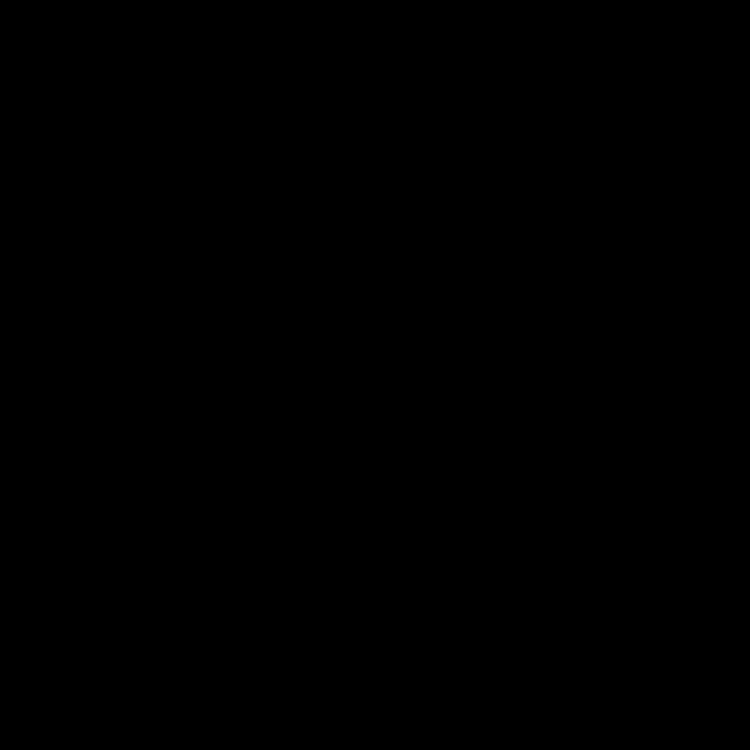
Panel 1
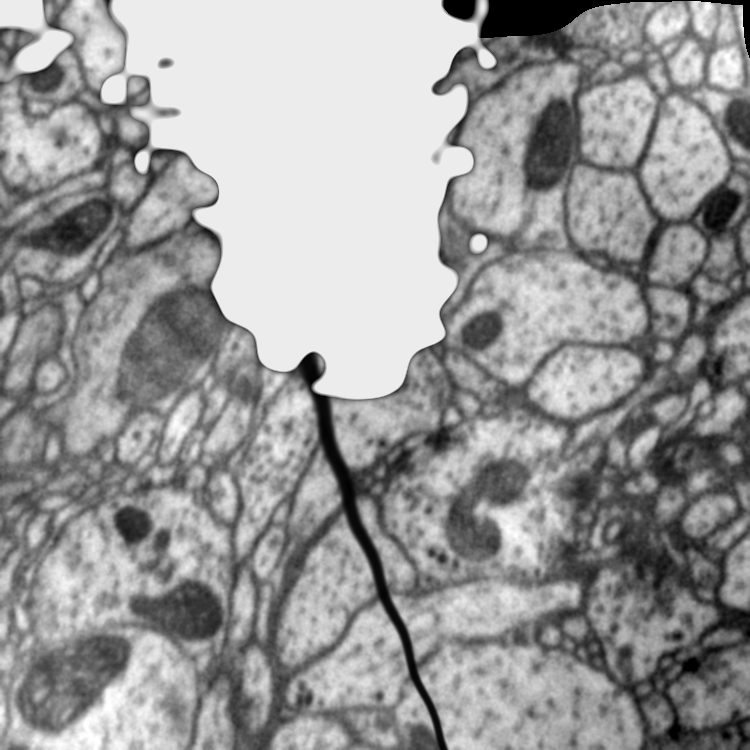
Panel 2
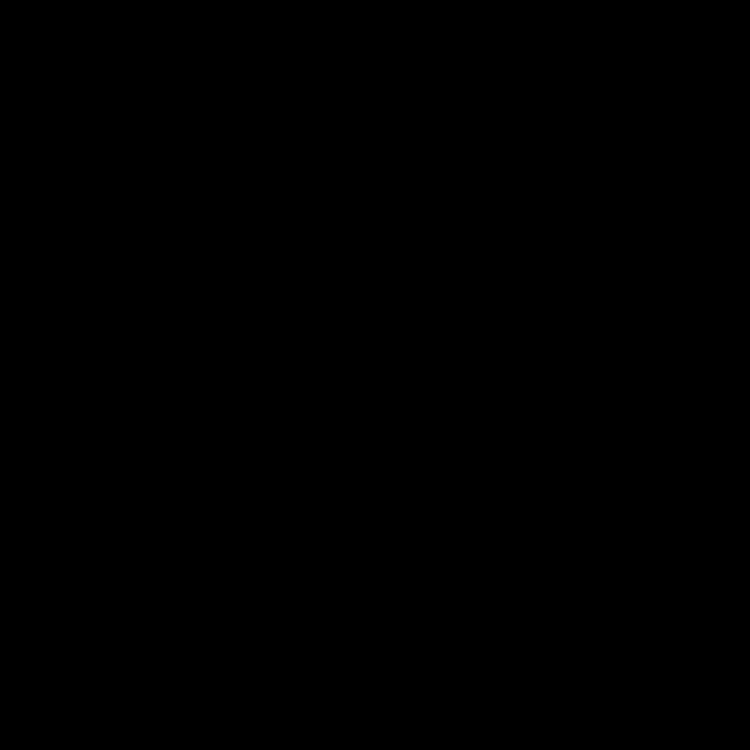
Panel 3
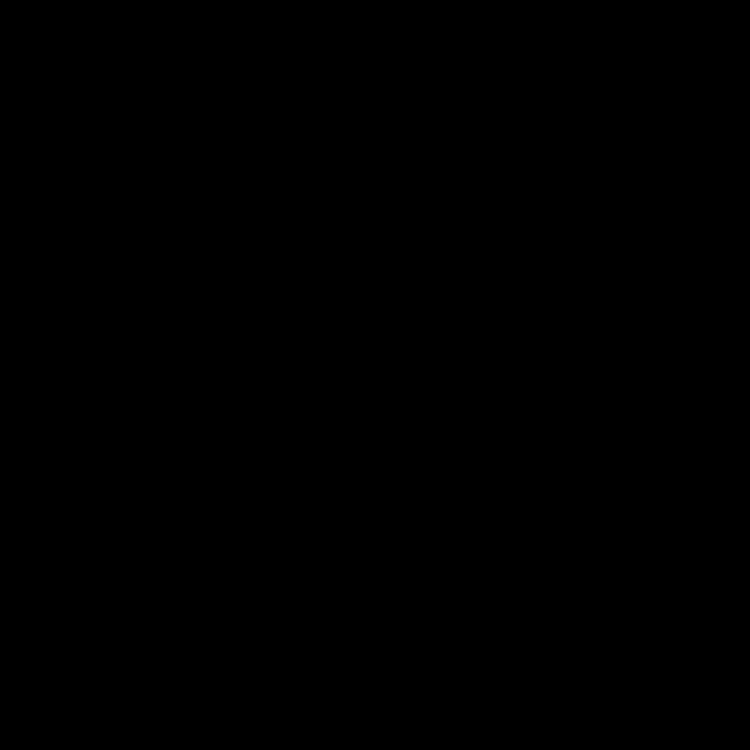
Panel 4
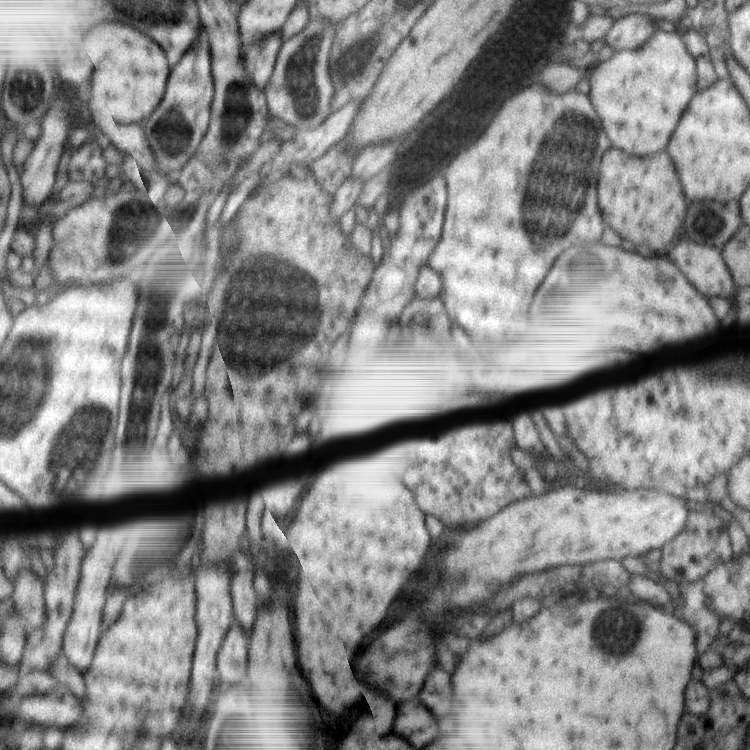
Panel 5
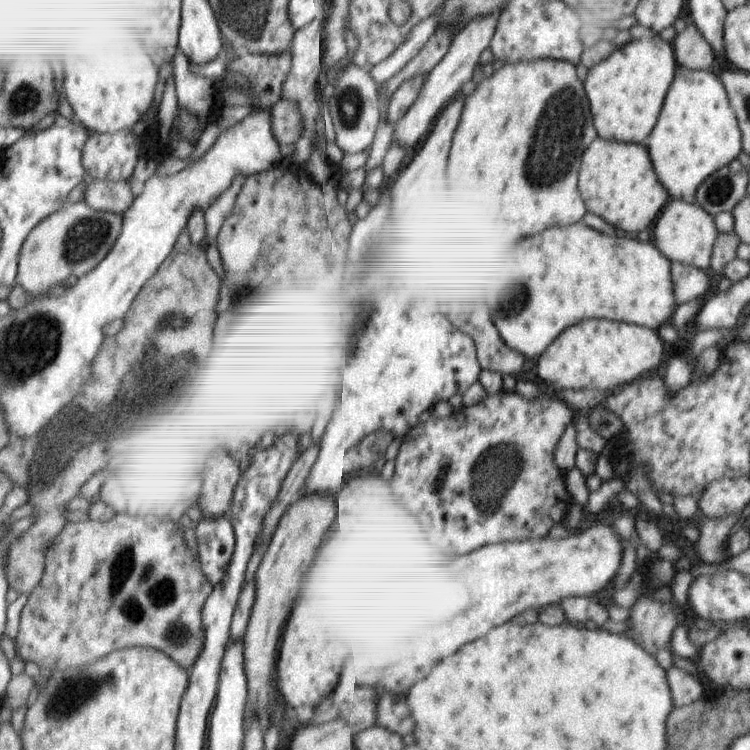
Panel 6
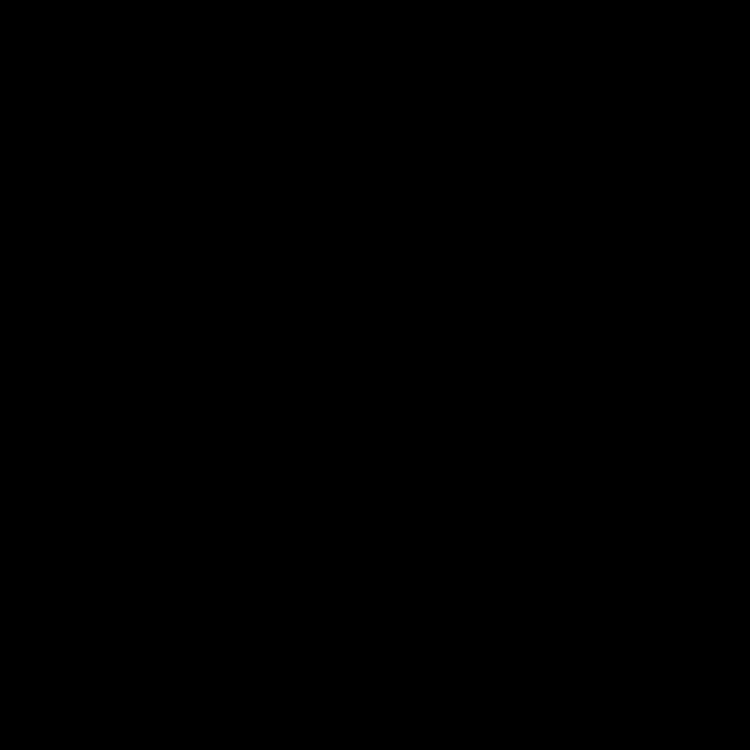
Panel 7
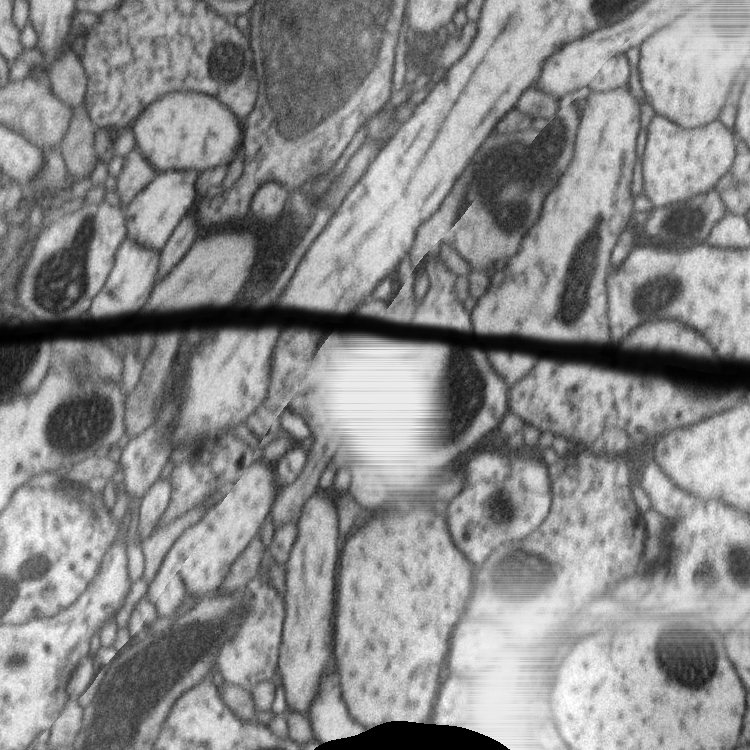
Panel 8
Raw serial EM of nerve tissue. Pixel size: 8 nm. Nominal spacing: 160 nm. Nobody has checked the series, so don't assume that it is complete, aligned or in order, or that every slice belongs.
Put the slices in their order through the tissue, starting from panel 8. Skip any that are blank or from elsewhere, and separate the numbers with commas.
8, 5, 6, 2

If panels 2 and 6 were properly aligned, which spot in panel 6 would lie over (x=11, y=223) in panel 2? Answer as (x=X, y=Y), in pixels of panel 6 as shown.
(x=3, y=244)

